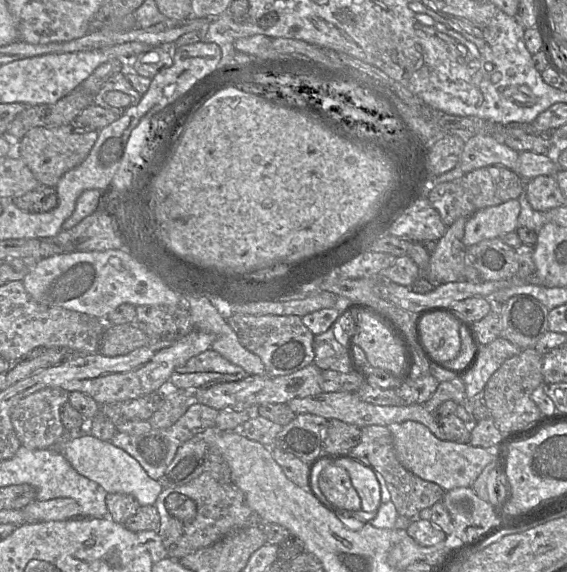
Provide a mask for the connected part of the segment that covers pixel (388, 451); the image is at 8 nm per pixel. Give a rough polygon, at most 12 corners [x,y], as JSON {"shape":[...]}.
{"shape":[[388,427],[361,428],[348,453],[385,479],[399,515],[416,518],[445,491],[401,465]]}

